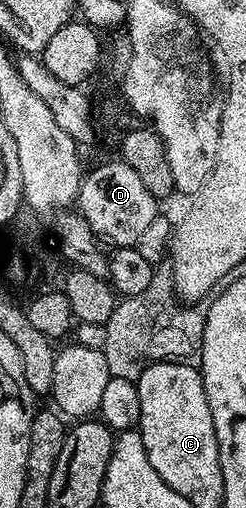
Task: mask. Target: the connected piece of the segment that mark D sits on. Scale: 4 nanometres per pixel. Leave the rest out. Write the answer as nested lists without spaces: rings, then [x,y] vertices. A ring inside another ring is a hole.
[[[120,159],[109,161],[106,165],[97,165],[90,173],[88,170],[84,174],[76,204],[81,216],[98,238],[106,242],[114,241],[112,244],[117,247],[136,246],[140,235],[159,215],[158,198],[153,197],[147,187],[143,187],[139,175],[135,175],[128,163]]]

